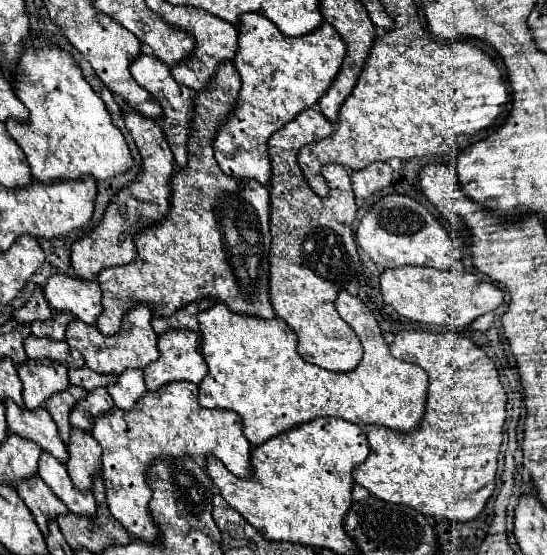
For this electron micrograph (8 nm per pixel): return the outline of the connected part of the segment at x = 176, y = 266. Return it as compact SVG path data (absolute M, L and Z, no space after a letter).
M224 63L218 67L214 81L208 85L206 91L200 91L196 97L194 121L192 121L192 135L188 141L188 167L176 169L172 177L172 209L168 217L158 223L156 227L148 227L136 235L138 259L122 265L104 269L98 275L98 285L102 289L102 307L104 313L98 317L96 327L102 335L112 337L120 331L120 323L124 315L134 309L138 303L146 301L146 305L158 317L170 317L180 307L188 305L190 301L202 301L206 297L218 299L230 307L232 313L250 315L258 319L274 319L274 307L270 303L270 287L268 287L268 257L270 257L270 195L268 189L258 183L240 183L224 175L214 159L212 143L218 133L218 125L228 119L238 103L240 95L240 75L232 63Z

